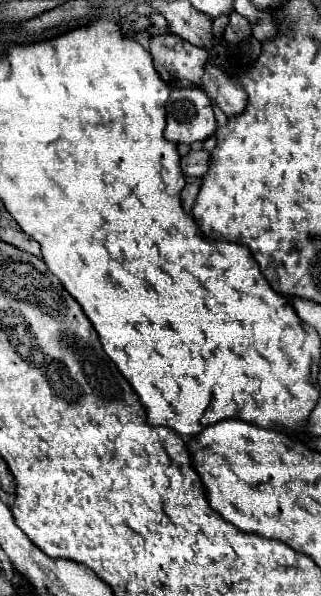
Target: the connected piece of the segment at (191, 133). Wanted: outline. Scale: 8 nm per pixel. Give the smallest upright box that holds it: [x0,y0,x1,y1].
[165,87,217,143]

